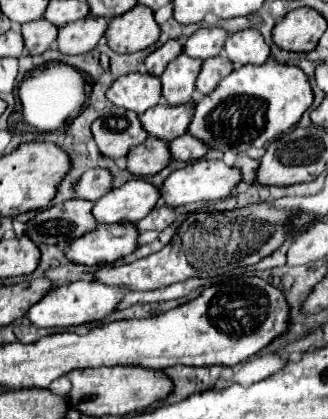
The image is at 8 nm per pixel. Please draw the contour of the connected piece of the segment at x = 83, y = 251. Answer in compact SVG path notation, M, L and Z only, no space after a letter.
M100 224L100 228L74 240L66 258L86 266L114 264L140 246L138 234L136 224Z

